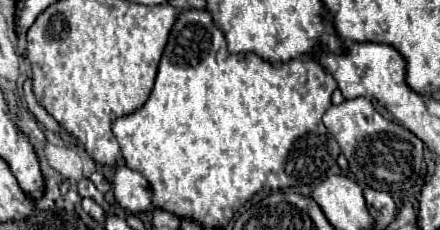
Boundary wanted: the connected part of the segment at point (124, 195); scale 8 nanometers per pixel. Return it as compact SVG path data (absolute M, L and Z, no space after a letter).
M122 166L116 170L112 190L116 194L118 204L132 214L154 210L152 190L148 186L148 180L142 174L130 170L128 166Z

